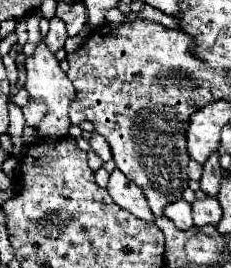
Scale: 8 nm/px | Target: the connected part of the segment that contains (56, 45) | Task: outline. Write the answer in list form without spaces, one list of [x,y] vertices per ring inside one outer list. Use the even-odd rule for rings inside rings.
[[[58,17],[50,19],[50,31],[44,37],[44,43],[48,45],[48,49],[52,53],[58,53],[64,47],[64,41],[66,41],[66,27],[64,27],[62,19],[58,19]]]

